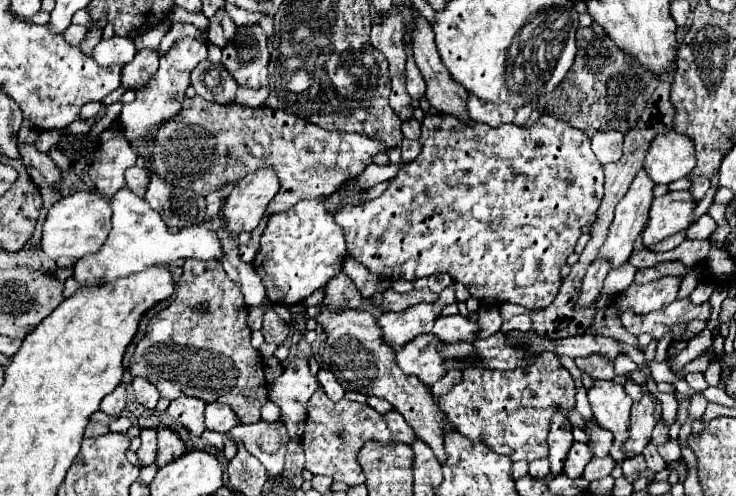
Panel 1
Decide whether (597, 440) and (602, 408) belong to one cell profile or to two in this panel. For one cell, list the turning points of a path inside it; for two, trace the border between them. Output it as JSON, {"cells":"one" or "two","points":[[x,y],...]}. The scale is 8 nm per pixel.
{"cells":"two","points":[[594,417],[595,420],[598,422],[598,425],[601,425],[604,429],[610,431],[611,436],[613,436],[613,445],[611,446],[609,454]]}

